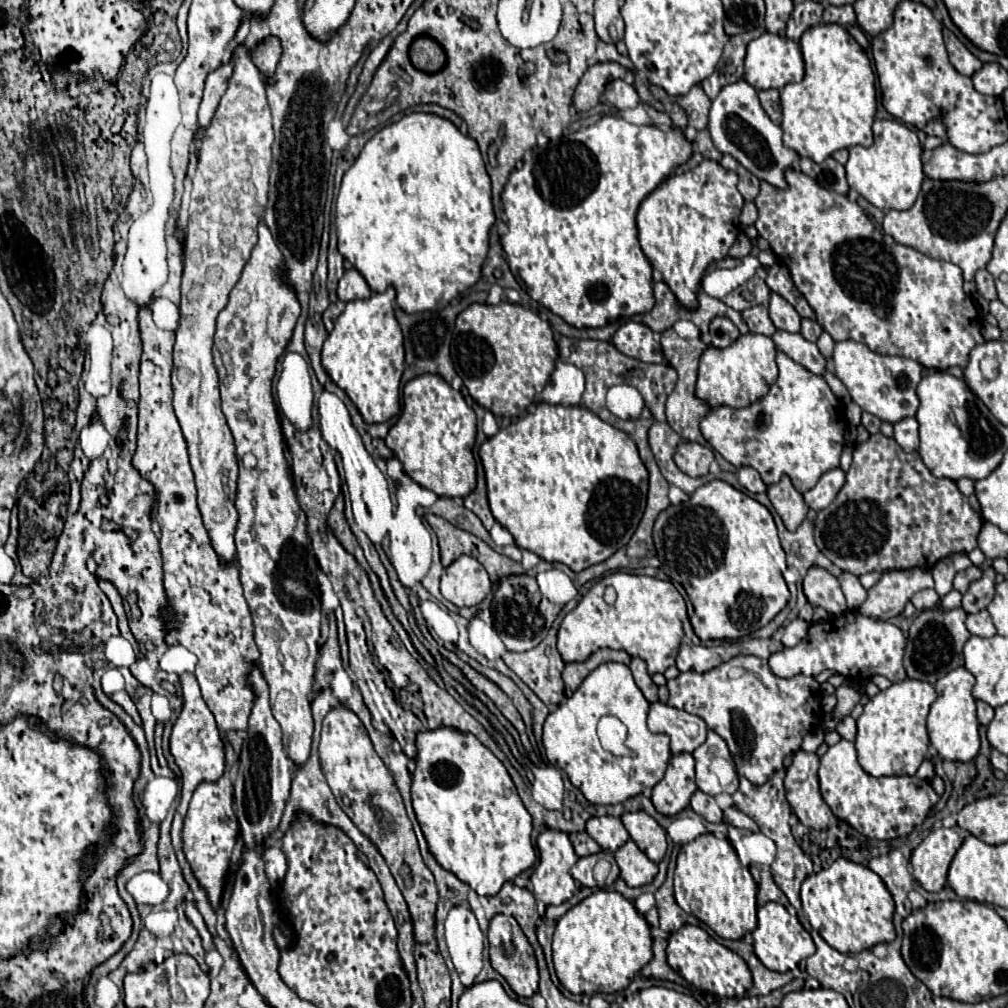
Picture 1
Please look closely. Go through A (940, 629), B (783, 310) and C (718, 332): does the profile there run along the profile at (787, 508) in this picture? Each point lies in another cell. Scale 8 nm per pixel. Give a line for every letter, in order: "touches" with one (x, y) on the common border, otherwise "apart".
A: apart
B: apart
C: apart

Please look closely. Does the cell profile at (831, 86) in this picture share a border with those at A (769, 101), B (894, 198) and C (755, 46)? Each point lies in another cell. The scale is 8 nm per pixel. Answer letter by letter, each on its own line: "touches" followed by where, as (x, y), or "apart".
A: touches (780, 106)
B: touches (873, 138)
C: touches (803, 70)

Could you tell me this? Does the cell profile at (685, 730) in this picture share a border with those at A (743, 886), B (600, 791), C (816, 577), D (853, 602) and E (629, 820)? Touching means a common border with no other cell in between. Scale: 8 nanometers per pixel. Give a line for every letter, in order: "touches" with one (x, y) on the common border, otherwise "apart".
A: apart
B: touches (657, 732)
C: apart
D: apart
E: apart

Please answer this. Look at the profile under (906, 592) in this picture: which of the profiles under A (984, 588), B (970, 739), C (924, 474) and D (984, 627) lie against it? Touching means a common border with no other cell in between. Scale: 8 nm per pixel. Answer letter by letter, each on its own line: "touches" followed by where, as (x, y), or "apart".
A: apart
B: apart
C: touches (906, 568)
D: apart

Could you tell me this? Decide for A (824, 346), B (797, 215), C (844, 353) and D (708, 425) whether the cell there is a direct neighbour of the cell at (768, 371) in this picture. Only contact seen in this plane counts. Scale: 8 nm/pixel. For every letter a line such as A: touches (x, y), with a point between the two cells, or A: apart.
A: apart
B: apart
C: apart
D: touches (761, 396)

